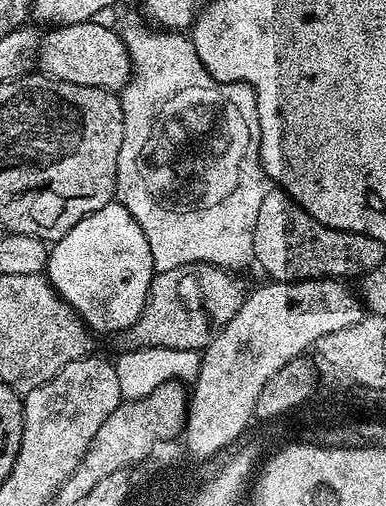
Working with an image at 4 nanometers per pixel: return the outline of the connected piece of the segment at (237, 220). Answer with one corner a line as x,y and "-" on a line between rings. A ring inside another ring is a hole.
151,26
123,28
122,38
132,62
132,78
119,92
122,113
124,114
124,132
122,149
118,149
118,169
116,170
116,199
142,225
146,241
150,245
150,257
156,271
174,269
187,263
212,263
215,267
237,269
253,262
254,221
258,221
258,208
262,197
270,189
270,180
260,163
260,126
258,125
258,103
256,94
250,85
245,83
220,83
202,65
187,34
153,29

